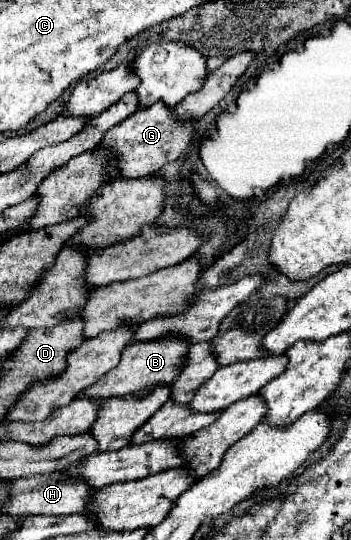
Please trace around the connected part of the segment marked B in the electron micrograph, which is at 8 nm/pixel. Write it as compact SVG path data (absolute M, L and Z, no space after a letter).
M164 338L162 342L136 342L122 352L122 360L116 368L106 372L94 386L80 392L80 398L92 400L108 400L114 396L134 394L136 398L144 398L154 390L154 386L168 386L174 376L178 376L178 366L186 354L186 342L178 342L178 338Z

